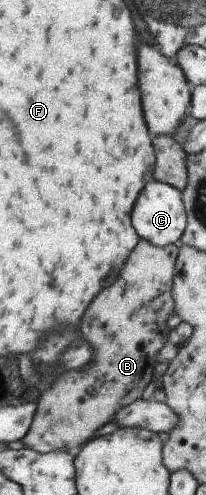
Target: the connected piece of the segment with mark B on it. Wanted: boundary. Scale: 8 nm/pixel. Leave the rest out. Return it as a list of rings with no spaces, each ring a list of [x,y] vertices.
[[[139,239],[124,260],[115,280],[103,288],[87,306],[83,320],[78,324],[78,332],[91,348],[91,362],[79,370],[66,370],[59,374],[51,384],[40,388],[37,408],[27,434],[22,438],[23,446],[35,452],[68,451],[93,438],[96,430],[110,422],[123,406],[141,399],[143,390],[153,380],[153,367],[157,354],[167,342],[170,328],[166,324],[168,317],[175,314],[173,296],[171,296],[172,278],[178,248],[174,245],[153,246]]]

